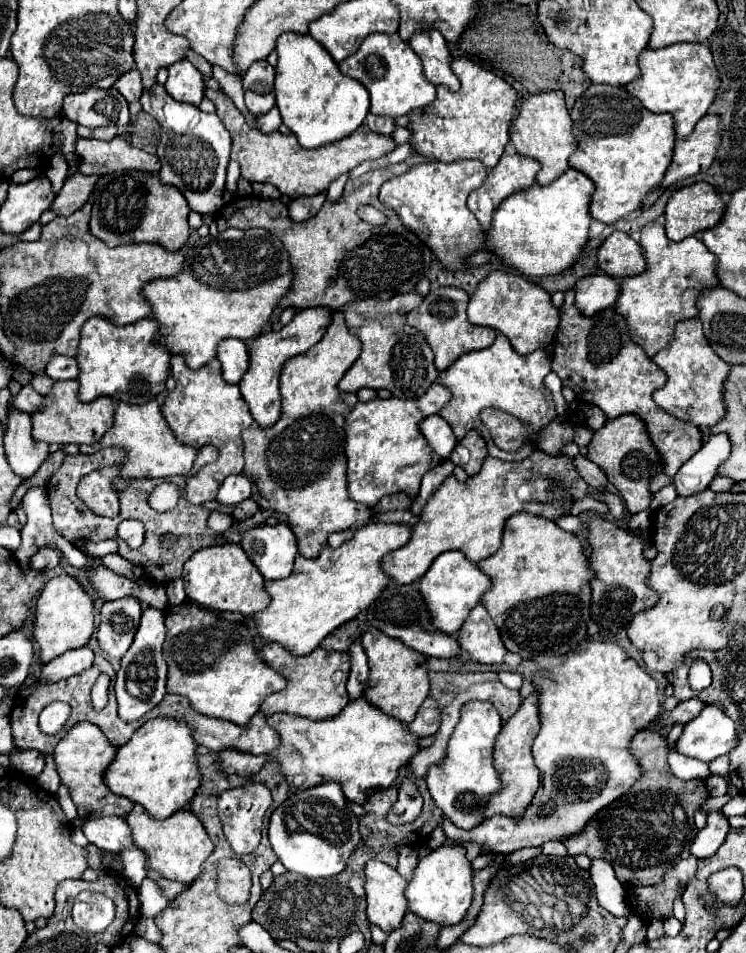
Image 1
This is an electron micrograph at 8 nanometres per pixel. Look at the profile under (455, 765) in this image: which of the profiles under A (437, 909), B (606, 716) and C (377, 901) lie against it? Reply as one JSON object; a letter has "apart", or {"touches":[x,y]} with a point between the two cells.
{"A":"apart","B":{"touches":[461,827]},"C":"apart"}

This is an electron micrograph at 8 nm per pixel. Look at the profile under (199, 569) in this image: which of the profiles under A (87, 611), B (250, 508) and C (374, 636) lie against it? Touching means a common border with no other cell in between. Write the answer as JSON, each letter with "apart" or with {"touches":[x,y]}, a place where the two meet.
{"A":"apart","B":"apart","C":"apart"}

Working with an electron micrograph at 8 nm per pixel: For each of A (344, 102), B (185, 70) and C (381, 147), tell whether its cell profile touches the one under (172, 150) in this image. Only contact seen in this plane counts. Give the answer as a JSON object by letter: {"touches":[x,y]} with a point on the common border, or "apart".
{"A":"apart","B":{"touches":[179,101]},"C":{"touches":[228,133]}}

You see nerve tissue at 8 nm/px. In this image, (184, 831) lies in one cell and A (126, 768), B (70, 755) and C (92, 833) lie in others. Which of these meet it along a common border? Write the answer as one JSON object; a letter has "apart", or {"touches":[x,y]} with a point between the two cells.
{"A":{"touches":[157,817]},"B":{"touches":[130,812]},"C":{"touches":[131,834]}}

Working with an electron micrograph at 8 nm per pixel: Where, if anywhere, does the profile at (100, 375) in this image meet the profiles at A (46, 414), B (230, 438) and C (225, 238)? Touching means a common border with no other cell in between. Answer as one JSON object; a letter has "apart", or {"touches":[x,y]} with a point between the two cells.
{"A":{"touches":[93,399]},"B":{"touches":[169,363]},"C":{"touches":[161,335]}}

